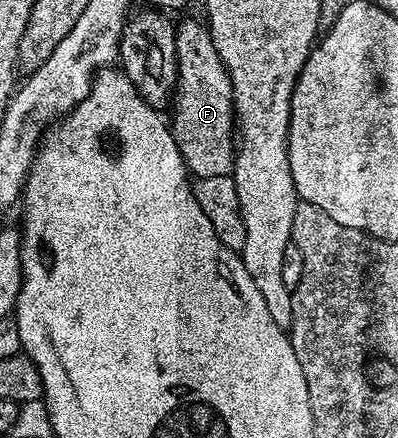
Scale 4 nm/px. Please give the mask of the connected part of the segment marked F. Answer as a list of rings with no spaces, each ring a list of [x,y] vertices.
[[[186,19],[176,27],[178,83],[172,96],[174,140],[191,176],[220,177],[234,170],[236,124],[230,73],[216,53],[216,45],[205,22]]]

